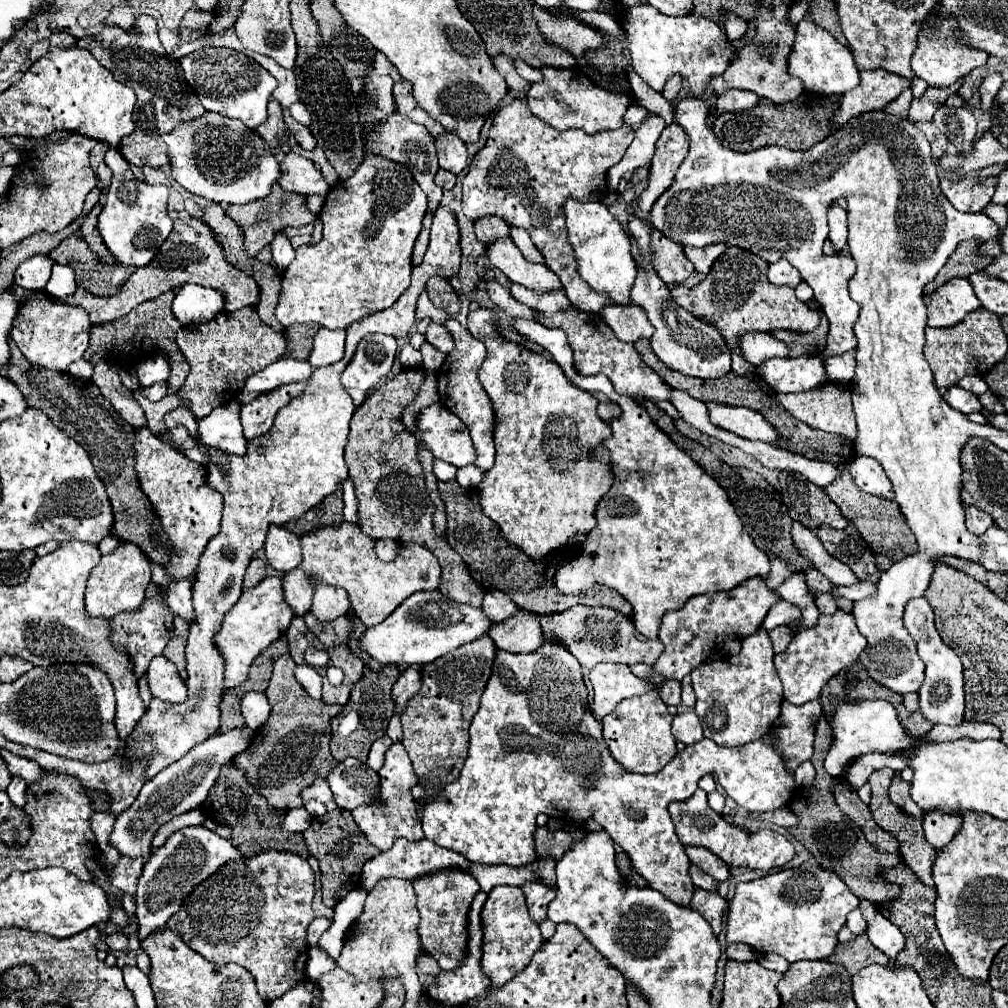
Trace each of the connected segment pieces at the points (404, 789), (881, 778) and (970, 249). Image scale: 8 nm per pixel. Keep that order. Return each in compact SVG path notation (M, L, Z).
M393 743L389 747L389 751L385 755L385 765L379 769L379 777L381 777L381 799L385 803L365 805L365 807L359 807L351 813L355 823L359 825L359 829L367 835L369 843L377 845L381 851L387 851L397 837L405 837L409 841L425 837L421 831L421 823L417 819L417 813L415 813L415 803L413 803L415 799L409 793L409 789L413 785L417 785L417 775L413 773L411 759L401 743Z
M889 769L873 771L873 775L869 777L869 783L871 783L871 803L869 803L869 809L871 809L871 815L873 815L875 823L881 825L881 829L891 833L899 841L899 855L911 867L911 871L923 883L929 883L929 887L933 887L933 871L931 871L931 867L933 867L933 859L937 857L937 851L927 843L927 839L923 835L923 829L921 829L921 819L913 819L913 817L905 815L899 807L895 807L891 803L889 795L887 795L887 787L891 783L891 777L893 777L893 771L889 771Z
M971 239L971 241L961 241L957 245L957 249L949 255L945 267L937 273L937 277L925 285L925 295L931 295L937 287L941 287L943 283L947 283L949 279L953 277L969 277L973 275L973 271L983 271L991 259L981 259L981 255L977 255L977 249L975 249L977 241Z

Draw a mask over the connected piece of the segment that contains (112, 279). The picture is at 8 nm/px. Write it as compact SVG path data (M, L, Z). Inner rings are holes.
M69 235L63 239L49 255L53 263L69 265L75 271L77 287L99 295L109 297L121 291L123 283L131 277L135 267L125 265L103 265L97 261L97 255L89 251L87 243L79 235Z

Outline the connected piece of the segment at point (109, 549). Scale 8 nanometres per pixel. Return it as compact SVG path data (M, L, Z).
M107 535L101 543L99 543L99 551L101 551L101 555L111 555L117 547L119 547L119 539L115 537L115 535Z

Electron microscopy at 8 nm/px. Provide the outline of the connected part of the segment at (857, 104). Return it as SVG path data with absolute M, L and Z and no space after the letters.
M885 69L861 71L861 83L843 95L843 101L833 117L835 127L845 125L849 119L883 109L887 103L897 99L901 91L911 87L911 79L889 73Z

